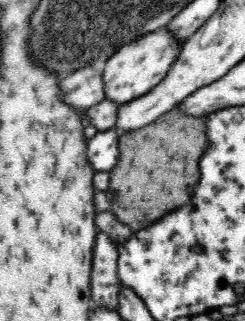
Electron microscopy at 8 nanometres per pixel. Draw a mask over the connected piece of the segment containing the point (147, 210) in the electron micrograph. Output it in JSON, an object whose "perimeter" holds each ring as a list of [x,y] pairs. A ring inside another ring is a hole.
{"perimeter":[[[177,105],[149,125],[119,134],[119,160],[109,171],[110,183],[105,193],[109,211],[133,232],[154,225],[174,209],[189,205],[199,181],[199,159],[209,143],[203,117],[189,117]]]}

